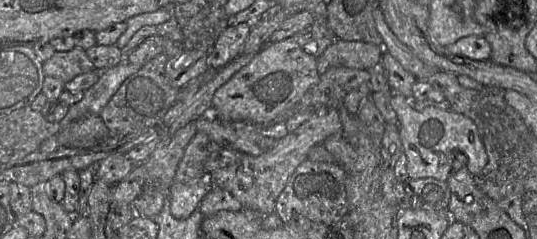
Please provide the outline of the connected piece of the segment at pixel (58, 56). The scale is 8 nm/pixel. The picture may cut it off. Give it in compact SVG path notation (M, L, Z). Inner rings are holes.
M77 47L67 52L55 51L51 58L43 62L42 67L45 76L60 79L65 83L94 69L86 52Z

